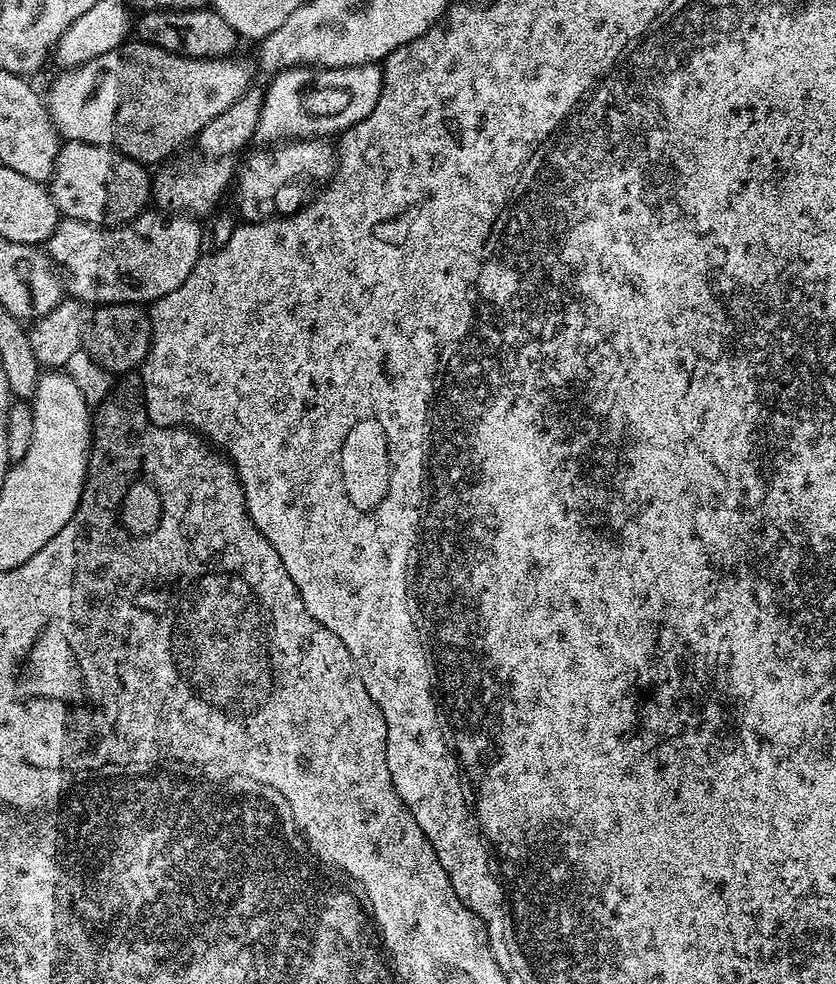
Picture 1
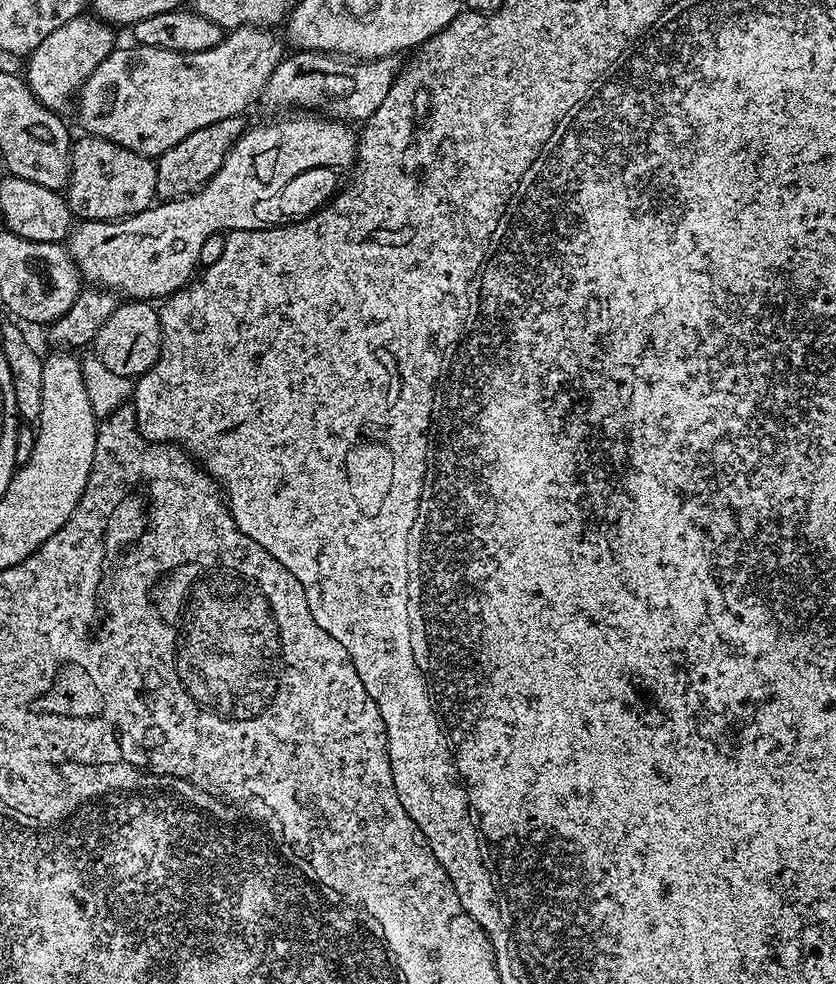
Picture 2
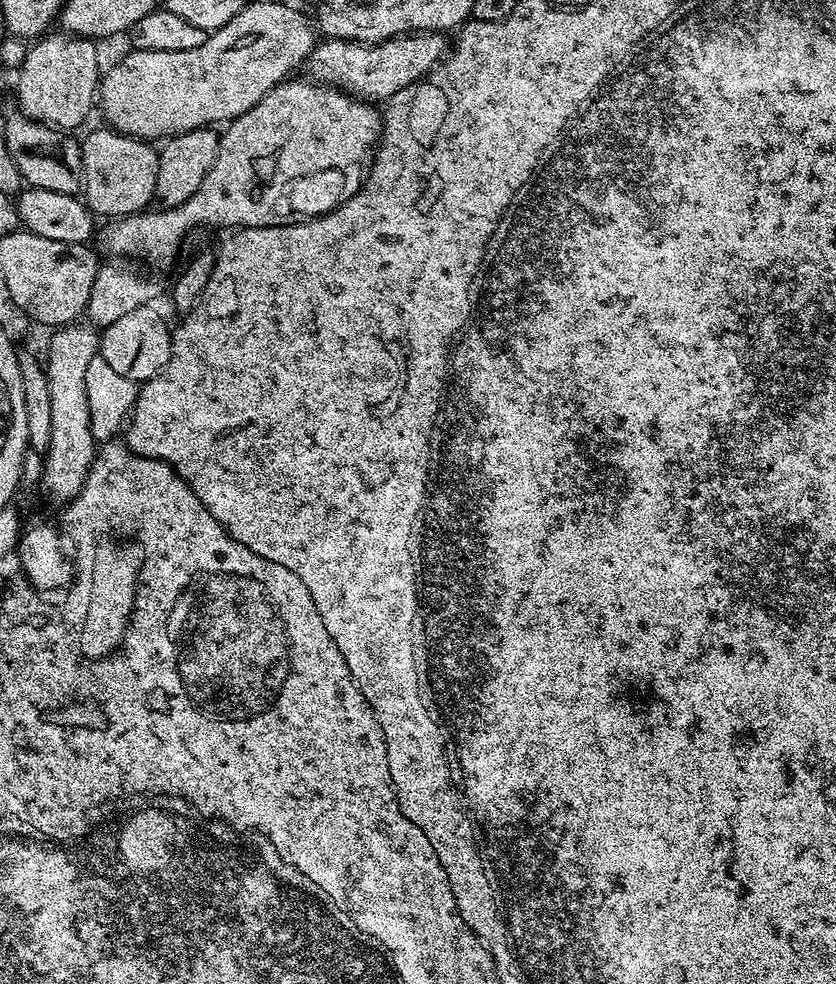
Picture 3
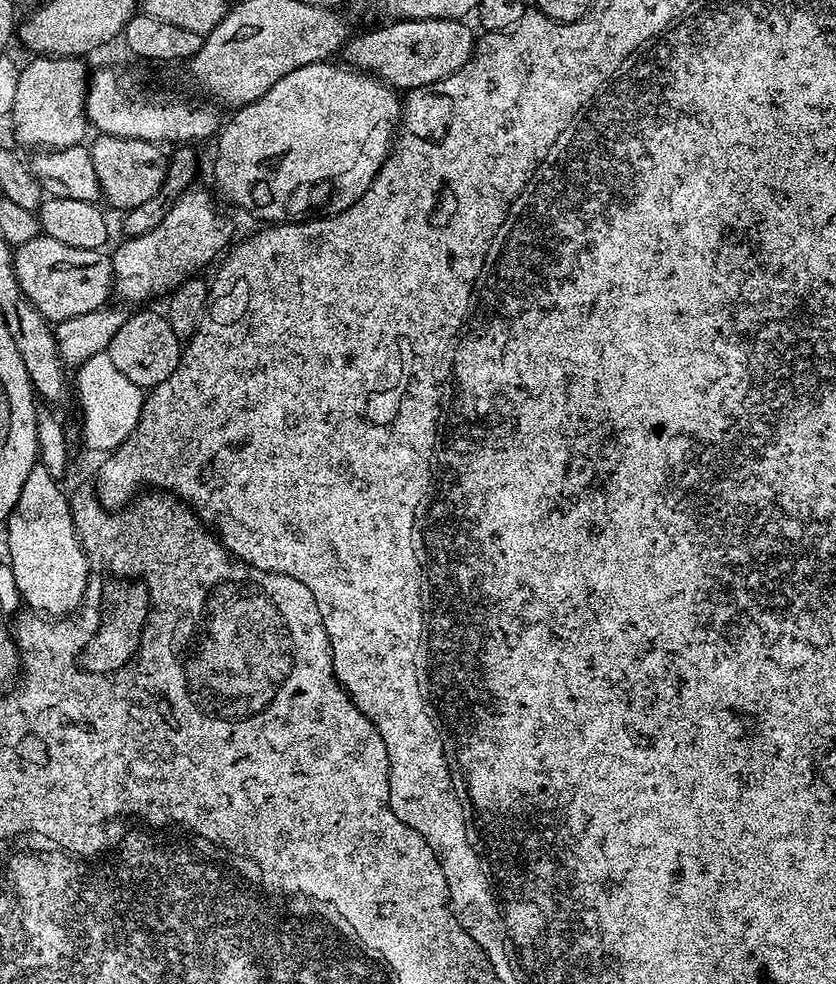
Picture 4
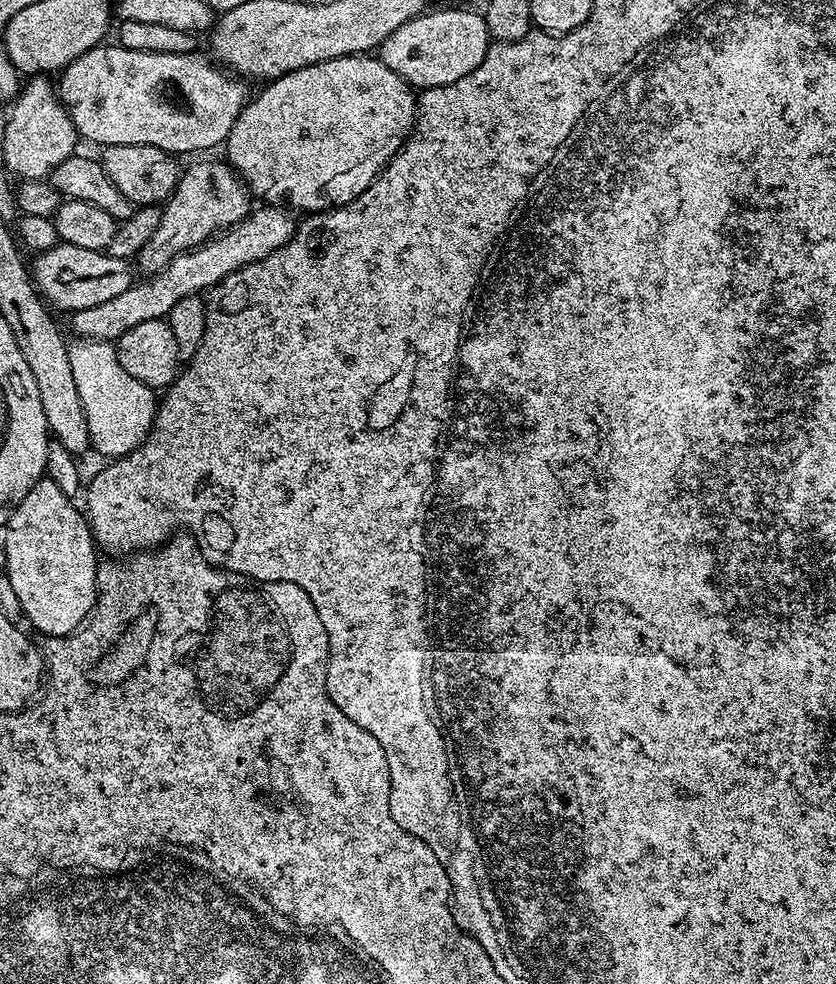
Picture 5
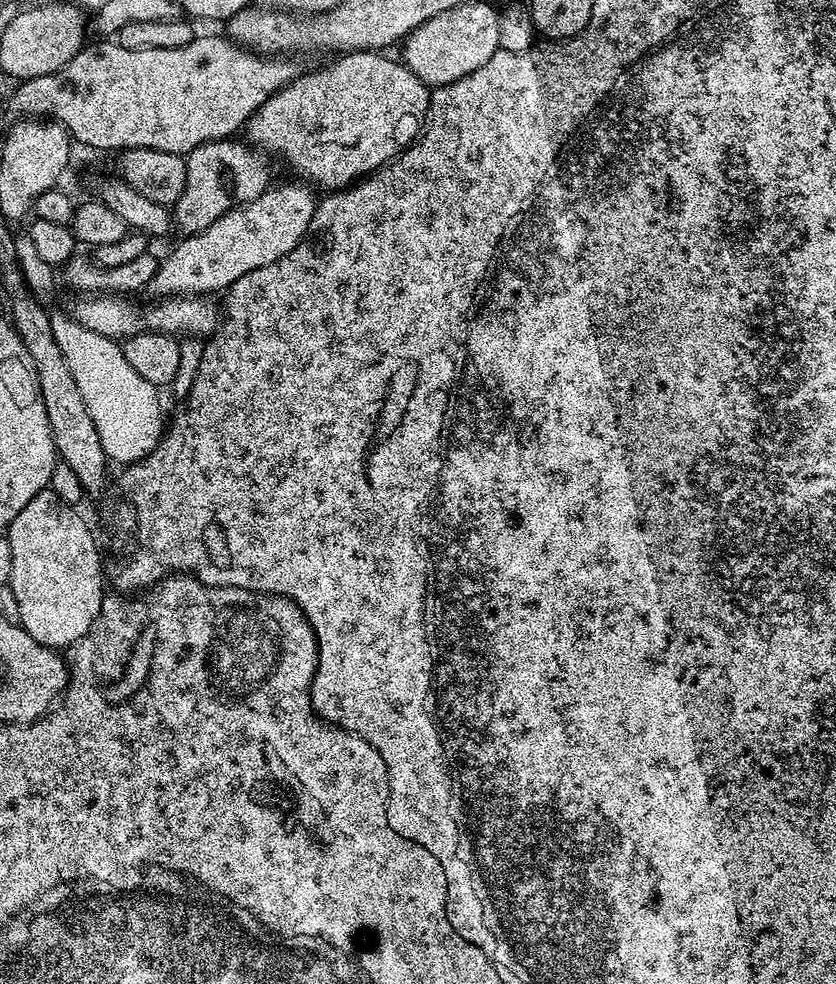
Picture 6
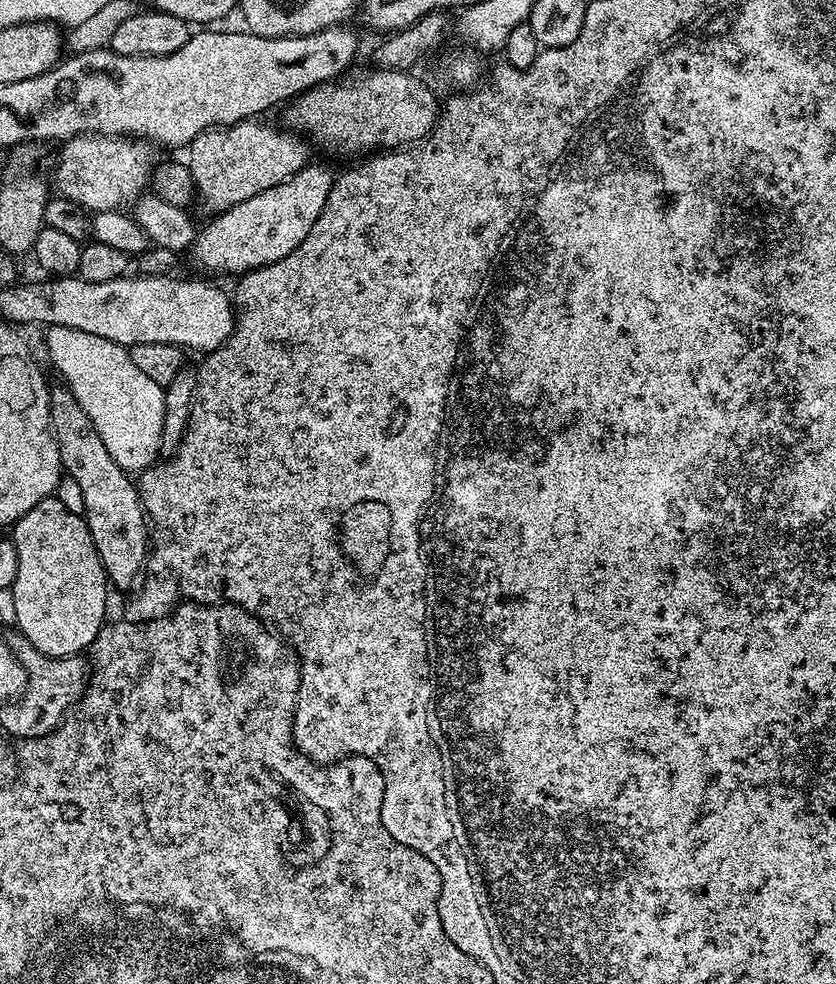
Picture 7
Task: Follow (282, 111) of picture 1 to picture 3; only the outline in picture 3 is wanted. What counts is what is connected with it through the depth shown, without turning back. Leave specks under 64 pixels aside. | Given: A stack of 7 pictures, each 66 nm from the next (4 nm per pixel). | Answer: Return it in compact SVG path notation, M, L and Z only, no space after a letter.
M409 32L407 36L395 36L389 40L383 40L380 44L360 44L357 40L329 40L319 43L314 52L314 60L318 62L318 70L327 83L339 87L340 91L347 92L349 96L355 96L357 100L369 102L387 102L392 99L398 90L406 86L416 84L432 69L439 66L444 57L450 51L449 41L442 32Z

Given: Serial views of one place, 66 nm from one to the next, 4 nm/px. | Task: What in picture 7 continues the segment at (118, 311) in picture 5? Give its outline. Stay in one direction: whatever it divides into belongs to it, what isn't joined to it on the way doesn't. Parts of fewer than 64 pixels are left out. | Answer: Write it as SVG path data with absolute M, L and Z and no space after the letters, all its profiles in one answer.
M309 162L298 174L294 174L286 182L278 186L270 186L270 190L262 190L262 194L254 194L254 198L246 198L246 202L238 202L238 206L230 206L230 210L217 212L211 217L208 225L201 227L196 233L196 240L190 249L193 256L208 272L229 272L232 278L246 272L253 272L267 264L278 262L290 254L310 234L310 226L318 222L318 214L326 206L326 198L330 198L334 172L324 164Z

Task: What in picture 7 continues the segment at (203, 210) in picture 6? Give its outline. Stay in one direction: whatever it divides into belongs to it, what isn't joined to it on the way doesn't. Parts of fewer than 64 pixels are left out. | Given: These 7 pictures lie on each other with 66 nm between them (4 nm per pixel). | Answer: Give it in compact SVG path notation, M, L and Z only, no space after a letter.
M253 118L224 128L210 128L187 144L186 163L196 187L198 204L200 200L208 214L230 210L230 206L238 206L238 202L246 202L246 198L254 198L254 194L286 182L309 163L305 137L264 122Z

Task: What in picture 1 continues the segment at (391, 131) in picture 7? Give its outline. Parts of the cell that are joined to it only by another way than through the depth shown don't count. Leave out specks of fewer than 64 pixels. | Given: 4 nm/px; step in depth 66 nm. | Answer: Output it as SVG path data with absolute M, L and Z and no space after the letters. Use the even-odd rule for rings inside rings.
M327 139L285 140L279 144L265 147L260 152L249 151L243 157L244 165L239 165L234 176L234 192L236 188L236 204L239 215L245 221L256 221L256 200L264 200L264 196L274 196L276 188L288 180L288 176L296 176L296 172L312 172L313 177L331 177L336 170L337 153ZM252 152L252 153L251 153ZM249 155L249 156L248 156ZM248 156L248 157L247 157ZM240 207L240 208L239 208ZM145 210L129 220L127 224L105 226L61 219L60 224L50 234L46 245L49 260L58 269L62 288L71 299L79 300L81 305L103 306L106 304L151 305L152 301L178 290L182 282L194 270L196 261L202 255L200 249L199 219L187 214L165 214L160 210ZM244 215L244 216L243 216Z

